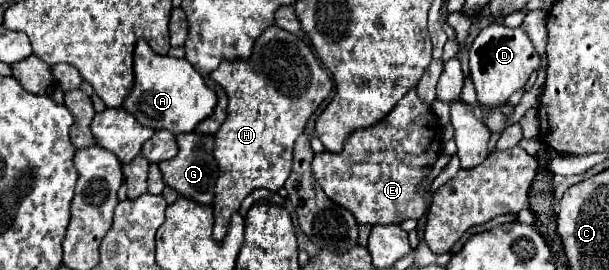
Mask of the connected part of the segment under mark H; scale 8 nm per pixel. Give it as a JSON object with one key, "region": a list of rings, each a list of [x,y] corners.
{"region":[[[277,25],[263,31],[247,61],[223,61],[209,77],[219,83],[229,97],[227,119],[213,135],[213,155],[219,165],[213,199],[213,239],[221,241],[231,215],[253,189],[263,187],[277,191],[283,187],[293,163],[293,143],[305,129],[309,117],[333,91],[333,81],[309,45]]]}

